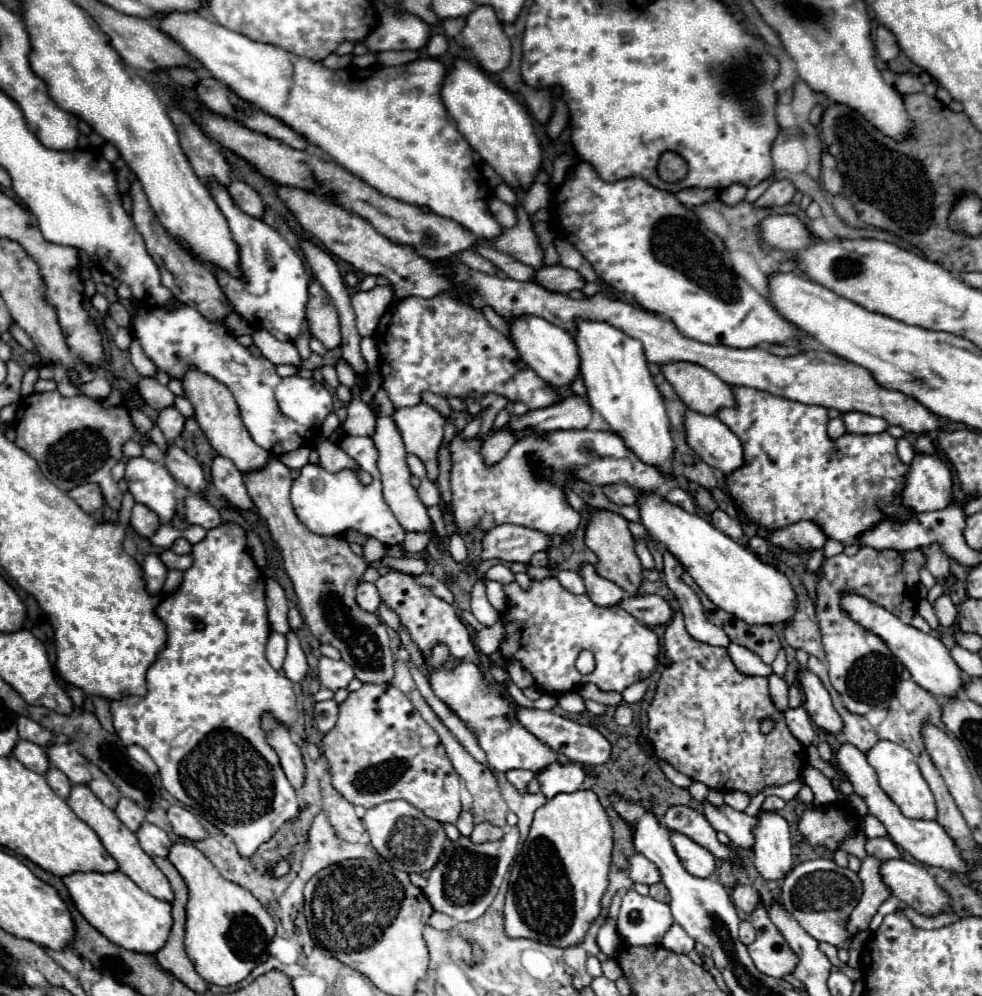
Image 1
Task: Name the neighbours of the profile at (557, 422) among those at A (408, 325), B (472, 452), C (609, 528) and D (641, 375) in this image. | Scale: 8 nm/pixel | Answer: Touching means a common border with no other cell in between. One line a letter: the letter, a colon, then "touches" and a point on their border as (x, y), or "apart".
A: touches (545, 407)
B: touches (560, 429)
C: apart
D: touches (589, 404)

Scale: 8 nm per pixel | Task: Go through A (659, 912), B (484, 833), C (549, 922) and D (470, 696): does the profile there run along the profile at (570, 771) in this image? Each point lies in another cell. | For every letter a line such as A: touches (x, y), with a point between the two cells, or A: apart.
A: apart
B: apart
C: touches (564, 792)
D: touches (550, 764)

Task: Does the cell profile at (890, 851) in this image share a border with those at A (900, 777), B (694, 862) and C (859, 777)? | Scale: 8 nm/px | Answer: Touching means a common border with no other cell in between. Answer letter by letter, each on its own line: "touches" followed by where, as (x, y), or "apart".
A: apart
B: apart
C: touches (893, 842)

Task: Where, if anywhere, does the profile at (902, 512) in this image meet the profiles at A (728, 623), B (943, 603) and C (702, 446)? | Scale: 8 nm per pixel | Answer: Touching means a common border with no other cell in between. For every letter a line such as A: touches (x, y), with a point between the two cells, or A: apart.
A: apart
B: apart
C: touches (738, 440)

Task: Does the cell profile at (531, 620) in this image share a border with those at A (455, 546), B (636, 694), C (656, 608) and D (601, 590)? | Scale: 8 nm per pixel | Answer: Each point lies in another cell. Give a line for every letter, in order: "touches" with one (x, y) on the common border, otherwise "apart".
A: apart
B: touches (634, 683)
C: touches (636, 618)
D: touches (598, 604)

